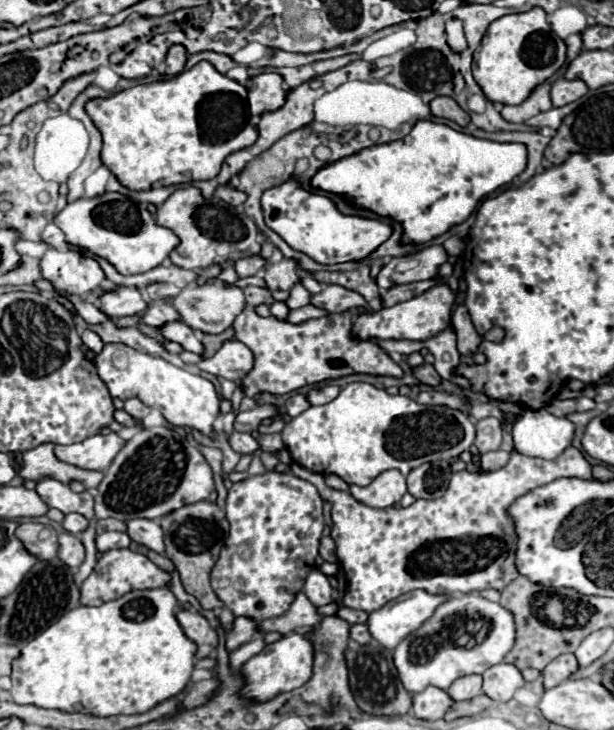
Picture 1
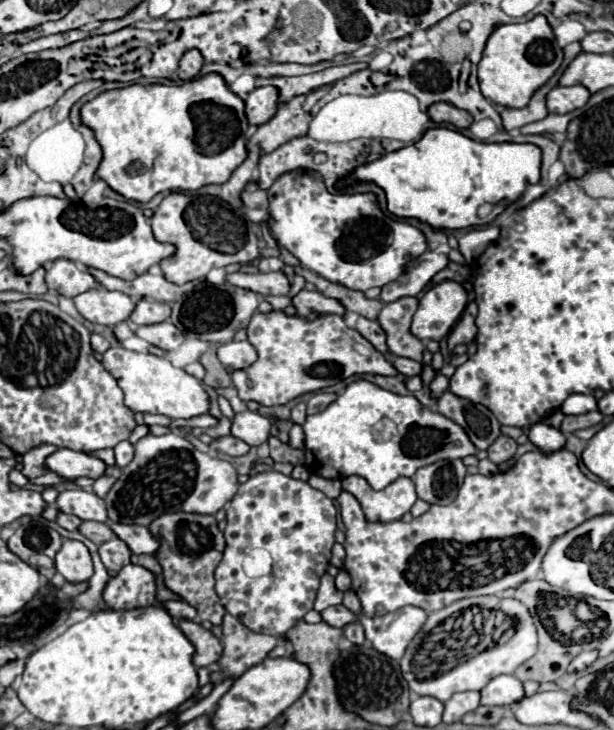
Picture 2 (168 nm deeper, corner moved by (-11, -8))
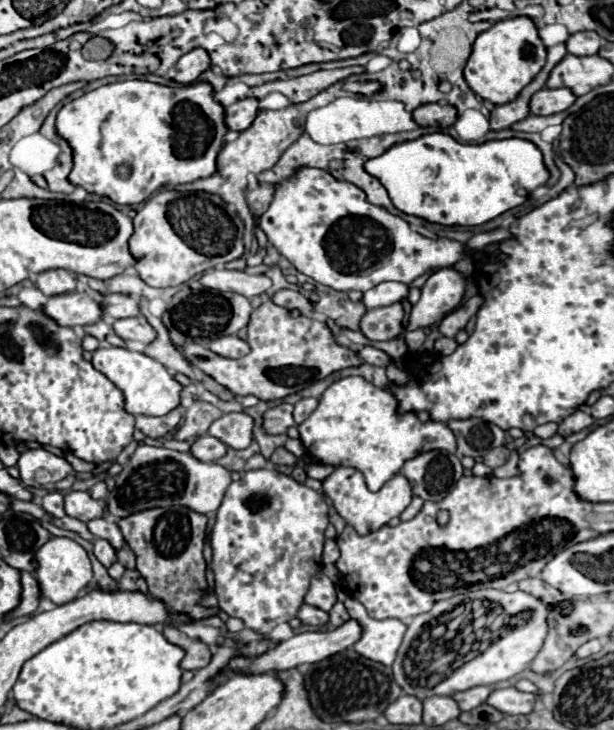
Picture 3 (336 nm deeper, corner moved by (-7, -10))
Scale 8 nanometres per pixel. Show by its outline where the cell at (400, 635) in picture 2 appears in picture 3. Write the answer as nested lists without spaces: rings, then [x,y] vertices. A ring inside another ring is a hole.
[[[348,597],[344,601],[344,607],[350,613],[350,617],[358,621],[362,627],[362,637],[354,643],[356,653],[372,661],[392,665],[406,631],[406,623],[402,623],[400,619],[372,619],[366,613],[364,605],[354,597]]]

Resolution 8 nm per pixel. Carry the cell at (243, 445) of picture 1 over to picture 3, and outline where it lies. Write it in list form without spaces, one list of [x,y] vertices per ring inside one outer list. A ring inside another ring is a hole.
[[[202,435],[192,443],[190,453],[200,461],[218,461],[228,451],[228,445],[212,435]]]

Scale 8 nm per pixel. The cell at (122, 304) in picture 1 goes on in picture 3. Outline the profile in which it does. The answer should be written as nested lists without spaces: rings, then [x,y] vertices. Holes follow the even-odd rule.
[[[76,291],[50,297],[48,305],[42,309],[48,317],[56,319],[60,325],[66,327],[94,325],[104,315],[98,299],[90,297],[90,293],[76,293]]]

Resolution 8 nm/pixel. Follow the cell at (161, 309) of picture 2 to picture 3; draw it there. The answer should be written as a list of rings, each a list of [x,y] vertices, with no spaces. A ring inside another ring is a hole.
[[[104,295],[102,297],[104,315],[112,315],[112,319],[124,319],[124,317],[136,317],[140,315],[140,303],[130,295]]]

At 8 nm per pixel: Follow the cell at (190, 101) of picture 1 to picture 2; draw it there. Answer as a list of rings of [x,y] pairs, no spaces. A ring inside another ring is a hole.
[[[208,73],[182,85],[128,85],[122,89],[104,91],[80,107],[80,121],[94,131],[102,147],[102,161],[96,177],[106,181],[110,189],[124,199],[148,203],[160,191],[192,191],[208,183],[224,183],[232,171],[246,159],[246,129],[244,101],[234,95],[218,73]]]

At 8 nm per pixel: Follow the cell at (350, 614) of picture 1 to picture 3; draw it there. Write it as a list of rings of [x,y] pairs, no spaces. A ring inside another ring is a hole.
[[[302,605],[300,611],[298,611],[298,617],[302,619],[302,623],[306,625],[316,625],[316,627],[322,627],[328,623],[330,615],[318,607],[312,607],[312,605]]]

